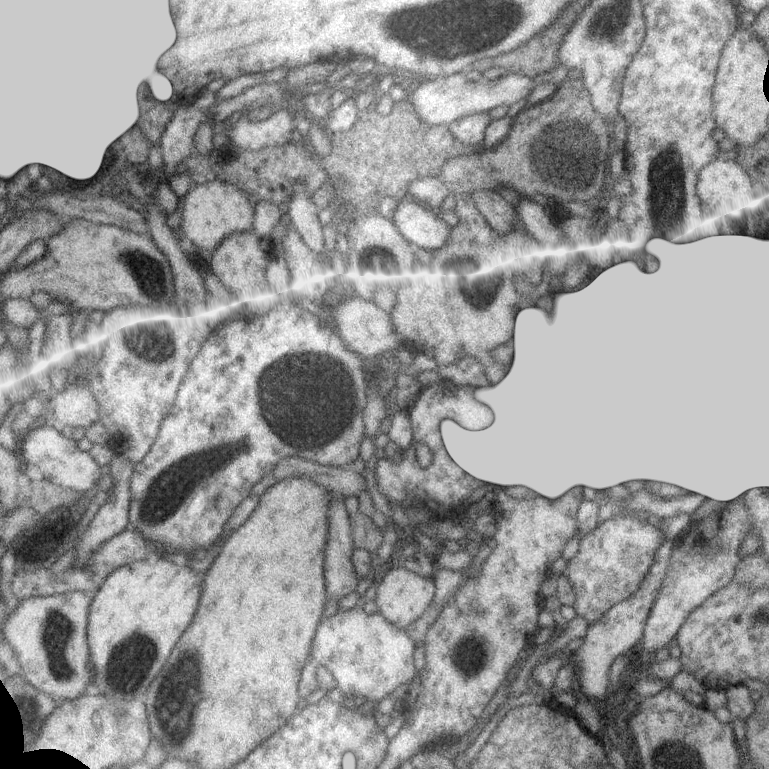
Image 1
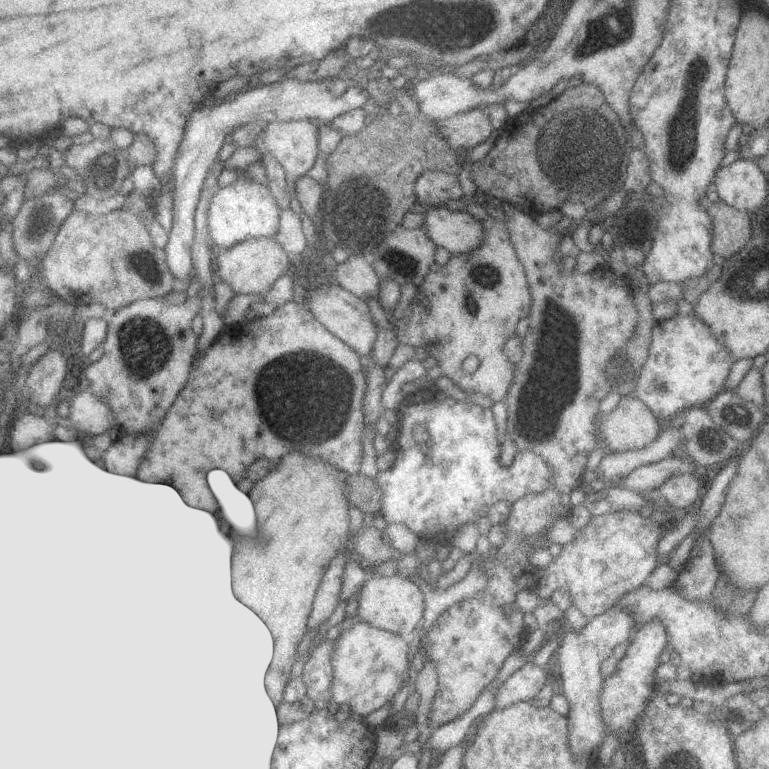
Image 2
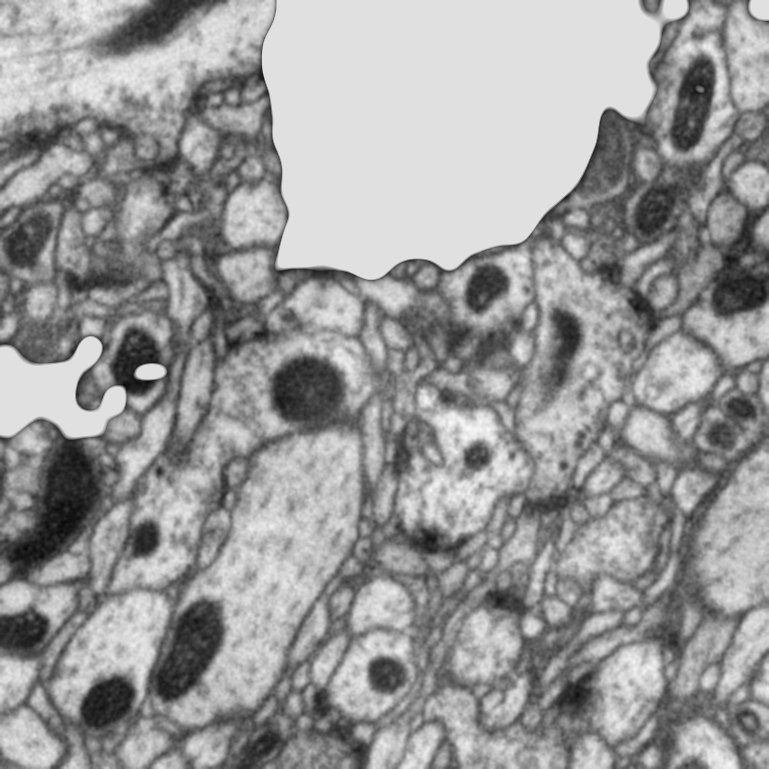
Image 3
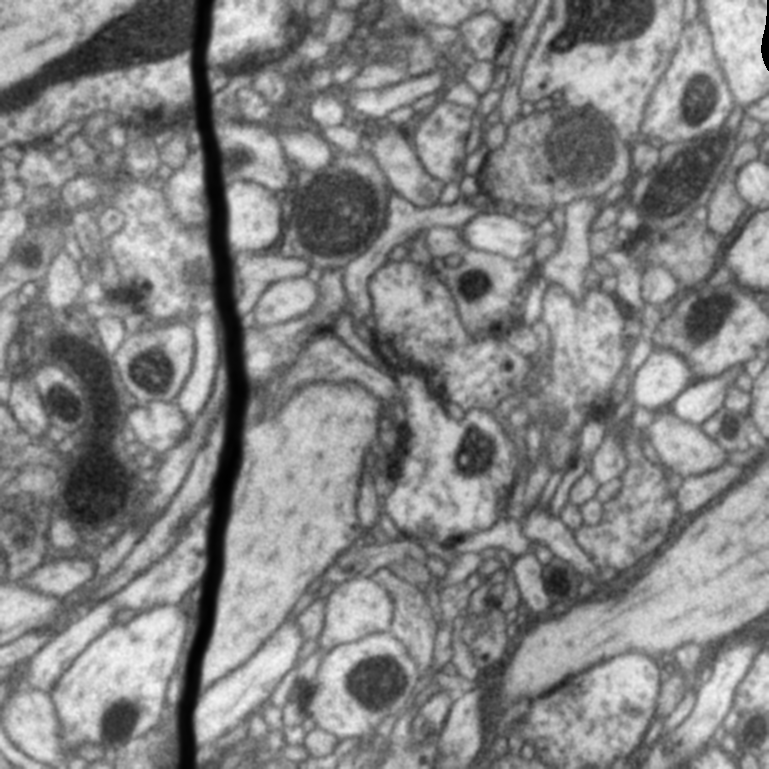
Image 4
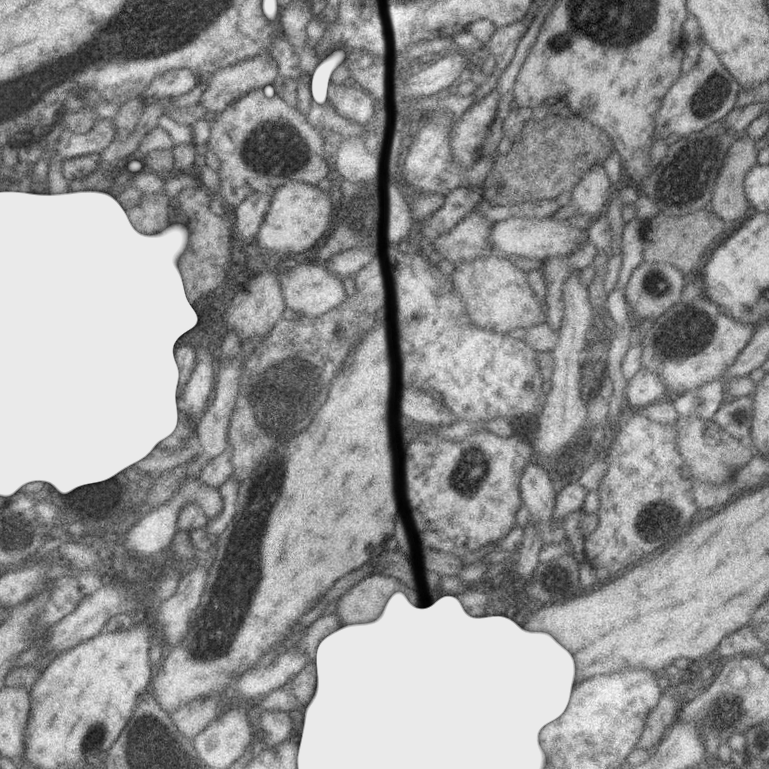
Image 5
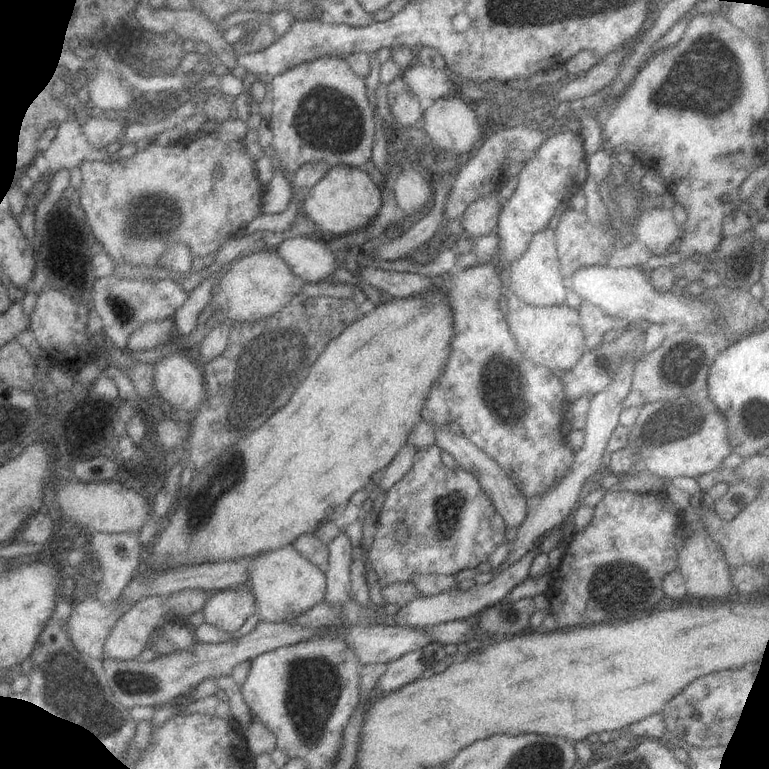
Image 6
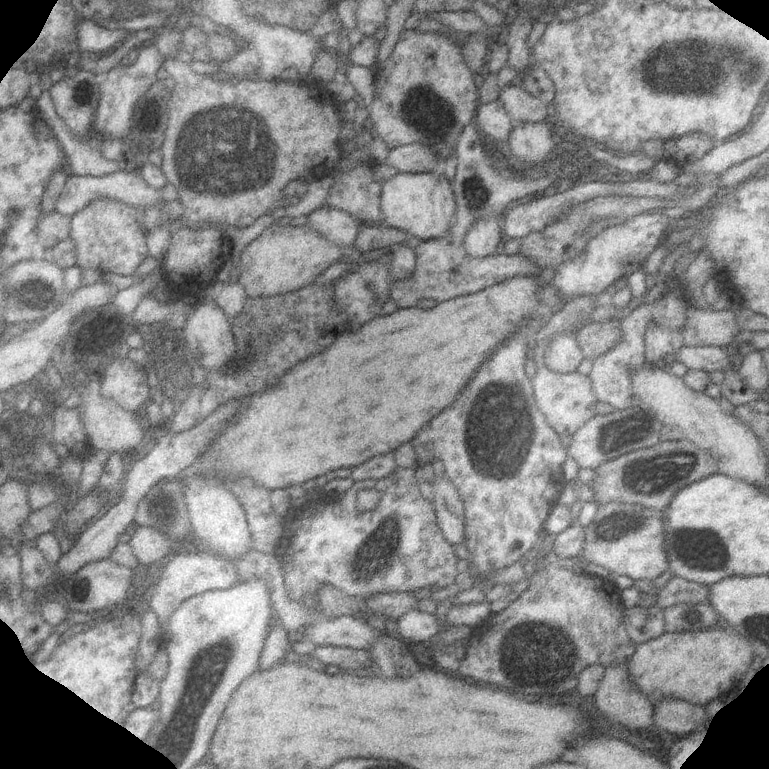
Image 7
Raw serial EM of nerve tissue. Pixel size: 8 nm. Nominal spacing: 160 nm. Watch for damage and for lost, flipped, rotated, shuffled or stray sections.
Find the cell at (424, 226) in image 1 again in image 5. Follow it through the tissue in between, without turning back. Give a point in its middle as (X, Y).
(541, 239)

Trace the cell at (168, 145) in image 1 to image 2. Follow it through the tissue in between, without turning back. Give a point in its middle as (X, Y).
(289, 100)

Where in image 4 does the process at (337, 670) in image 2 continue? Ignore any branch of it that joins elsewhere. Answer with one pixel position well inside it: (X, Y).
(361, 684)

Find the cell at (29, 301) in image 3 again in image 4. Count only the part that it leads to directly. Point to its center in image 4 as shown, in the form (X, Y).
(65, 284)

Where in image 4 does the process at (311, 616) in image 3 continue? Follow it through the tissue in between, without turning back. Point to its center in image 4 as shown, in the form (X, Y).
(244, 689)

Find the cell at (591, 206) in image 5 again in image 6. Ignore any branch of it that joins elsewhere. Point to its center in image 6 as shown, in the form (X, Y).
(656, 228)

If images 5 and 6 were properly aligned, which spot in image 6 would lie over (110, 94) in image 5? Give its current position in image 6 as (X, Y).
(187, 31)

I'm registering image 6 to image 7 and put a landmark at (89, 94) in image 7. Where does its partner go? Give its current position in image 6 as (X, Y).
(6, 215)

